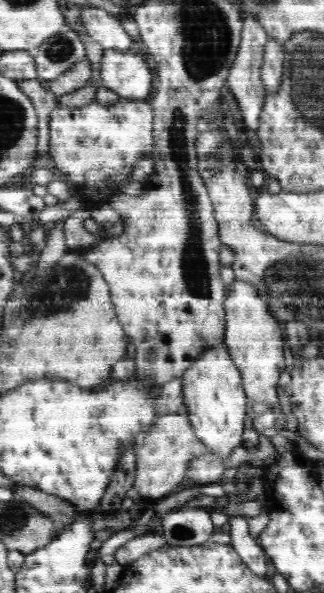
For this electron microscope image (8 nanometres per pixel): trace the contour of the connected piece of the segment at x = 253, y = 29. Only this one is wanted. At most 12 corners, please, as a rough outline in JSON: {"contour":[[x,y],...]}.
{"contour":[[253,16],[241,44],[227,85],[242,124],[256,129],[268,92],[260,80],[270,41]]}

